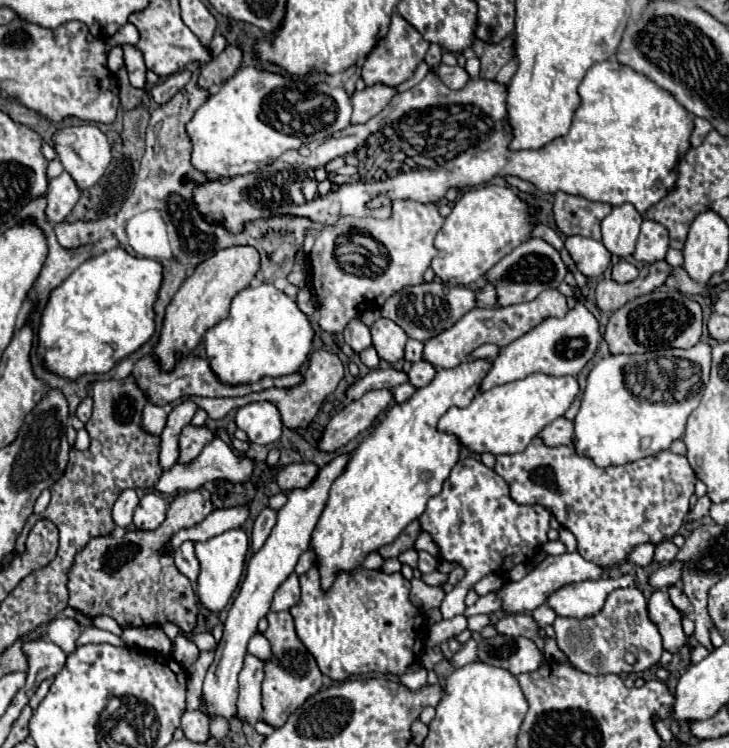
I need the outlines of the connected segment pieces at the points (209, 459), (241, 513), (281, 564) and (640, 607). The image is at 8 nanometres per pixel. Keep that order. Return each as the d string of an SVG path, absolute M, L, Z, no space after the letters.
M215 438L213 442L209 442L205 446L201 456L197 460L193 460L191 464L175 464L173 468L165 470L163 476L159 478L159 482L155 484L155 490L163 492L163 494L173 494L175 490L197 490L205 482L211 482L217 478L225 478L231 482L247 482L247 480L251 480L253 470L255 470L255 460L251 460L247 456L237 458L237 454L221 438Z
M237 506L237 508L229 508L229 510L213 510L201 524L177 532L171 538L167 550L169 552L177 550L185 540L193 540L193 542L209 540L209 538L213 538L217 534L223 534L225 530L239 528L247 520L247 516L249 516L247 506Z
M339 454L337 458L333 458L329 464L325 464L317 472L315 480L307 488L291 490L289 500L279 510L277 524L273 526L263 548L255 552L251 560L247 562L245 580L239 588L239 596L235 598L231 610L227 612L227 618L223 622L223 636L215 650L215 660L209 666L205 682L203 682L203 702L205 702L205 714L209 718L215 718L215 716L233 718L235 716L237 712L237 674L243 668L243 658L247 654L247 642L253 634L257 634L257 622L269 612L275 590L293 572L299 556L309 548L311 532L327 504L329 488L343 474L347 462L349 462L349 454Z
M617 588L607 596L601 612L595 616L577 620L557 616L553 622L555 640L559 650L569 662L587 674L639 674L655 666L661 658L661 634L647 616L647 600L637 588Z

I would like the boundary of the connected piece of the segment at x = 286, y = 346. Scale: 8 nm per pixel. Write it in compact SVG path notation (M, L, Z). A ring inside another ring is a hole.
M273 284L241 290L229 316L205 334L205 352L213 372L225 384L249 384L263 376L287 376L297 372L309 358L315 330L297 302Z

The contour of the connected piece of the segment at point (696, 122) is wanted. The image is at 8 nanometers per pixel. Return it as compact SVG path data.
M693 116L693 132L691 132L691 138L689 138L691 146L697 148L711 130L713 130L713 126L711 126L707 120L703 120L703 118L699 118L699 116Z

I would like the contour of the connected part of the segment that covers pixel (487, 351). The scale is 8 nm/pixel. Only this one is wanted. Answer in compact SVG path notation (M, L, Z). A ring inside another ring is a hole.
M481 344L471 352L471 356L479 356L479 358L493 358L497 354L499 354L499 348L495 344Z

